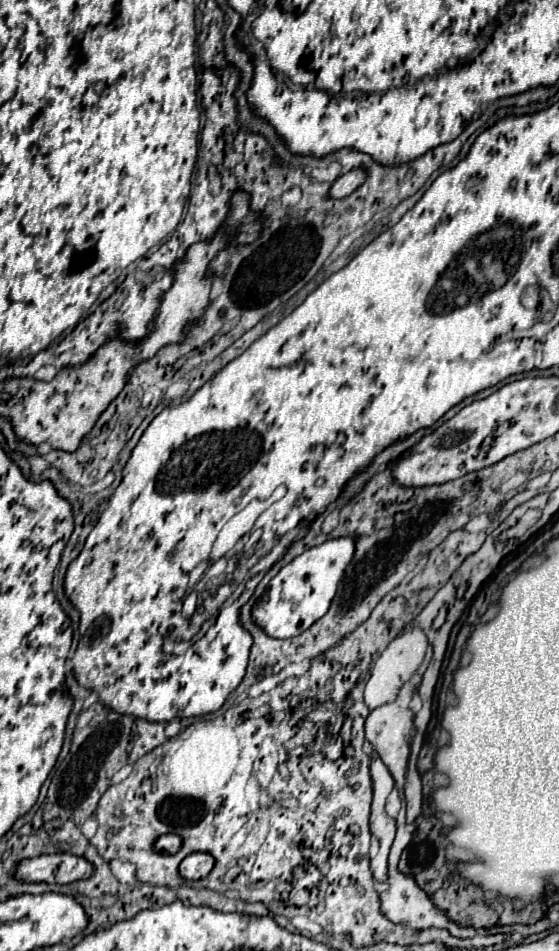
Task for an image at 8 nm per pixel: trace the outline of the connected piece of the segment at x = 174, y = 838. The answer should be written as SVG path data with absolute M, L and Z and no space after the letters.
M164 834L156 840L156 850L162 854L176 854L182 848L182 838L178 834Z

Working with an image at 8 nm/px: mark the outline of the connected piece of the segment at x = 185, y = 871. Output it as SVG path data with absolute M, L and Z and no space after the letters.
M196 852L192 856L186 856L180 864L180 874L186 878L186 880L202 880L206 878L212 868L214 868L216 860L214 856L206 854L206 852Z

